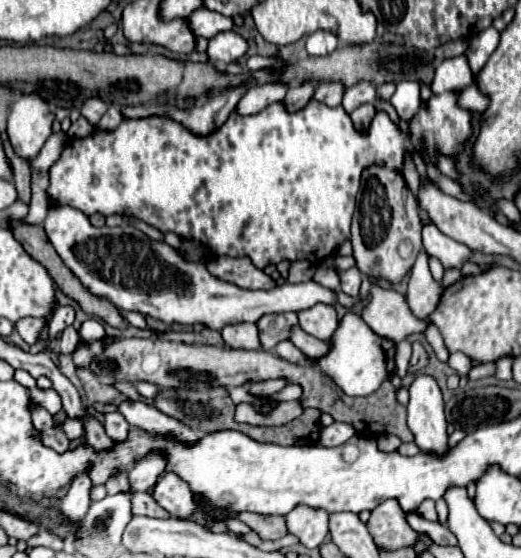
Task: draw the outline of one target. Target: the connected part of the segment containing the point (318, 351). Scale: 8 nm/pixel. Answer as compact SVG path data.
M296 327L296 331L292 331L292 339L290 339L304 355L308 357L314 357L314 359L320 359L320 357L326 357L332 349L332 343L330 341L320 341L308 333L304 333L300 327Z

